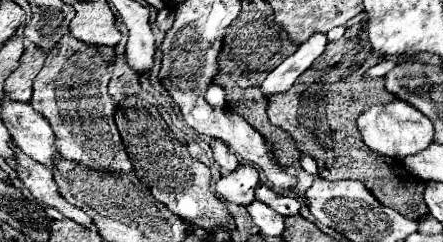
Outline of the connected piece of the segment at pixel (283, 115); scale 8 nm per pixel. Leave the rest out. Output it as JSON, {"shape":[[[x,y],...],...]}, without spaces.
{"shape":[[[352,24],[340,40],[328,42],[324,54],[314,62],[314,66],[310,70],[306,70],[296,80],[296,84],[292,86],[292,90],[288,90],[284,94],[276,94],[276,96],[272,96],[268,100],[268,120],[274,122],[274,126],[278,126],[284,132],[288,132],[300,152],[314,156],[314,160],[318,162],[318,174],[322,178],[326,178],[326,180],[360,180],[374,194],[374,198],[382,206],[388,206],[388,208],[396,210],[398,214],[402,214],[402,216],[406,216],[410,220],[420,220],[420,218],[426,216],[426,202],[422,202],[422,184],[410,172],[404,170],[404,166],[402,166],[400,160],[386,158],[386,156],[376,154],[374,150],[370,150],[364,144],[364,140],[360,136],[360,130],[356,126],[356,118],[364,110],[368,110],[374,104],[388,104],[388,102],[394,100],[394,96],[384,90],[382,78],[364,78],[364,72],[370,66],[374,66],[380,60],[384,60],[384,56],[372,54],[360,70],[356,70],[348,80],[342,80],[342,74],[346,72],[346,68],[352,66],[356,48],[360,46],[358,36],[360,36],[360,24]]]}

